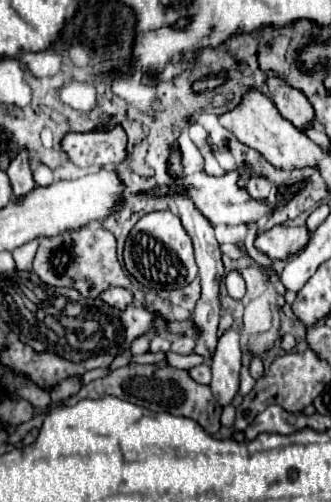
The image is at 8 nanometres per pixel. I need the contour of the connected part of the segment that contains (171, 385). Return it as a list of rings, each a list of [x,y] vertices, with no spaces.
[[[127,365],[127,367],[121,367],[121,369],[115,369],[111,375],[103,377],[103,379],[97,379],[89,385],[83,385],[79,389],[77,395],[69,397],[67,401],[63,401],[61,405],[75,405],[79,403],[81,399],[97,399],[103,395],[113,395],[113,397],[119,397],[119,399],[125,399],[129,403],[135,403],[135,405],[141,405],[149,411],[167,411],[171,415],[183,415],[183,417],[189,417],[193,421],[197,421],[209,435],[217,435],[221,425],[219,425],[219,405],[217,405],[217,399],[213,397],[209,385],[201,385],[201,383],[195,383],[187,371],[181,371],[181,369],[175,369],[175,367],[155,367],[155,365]]]

